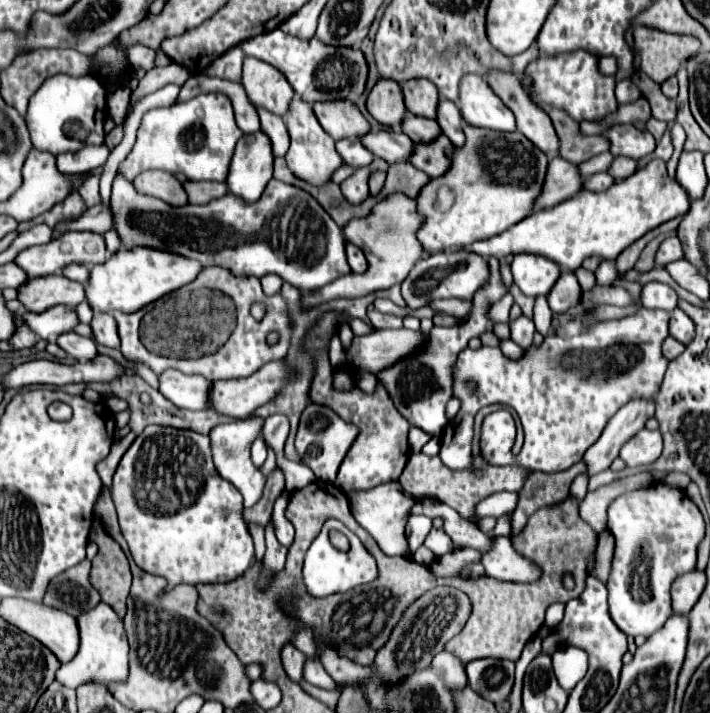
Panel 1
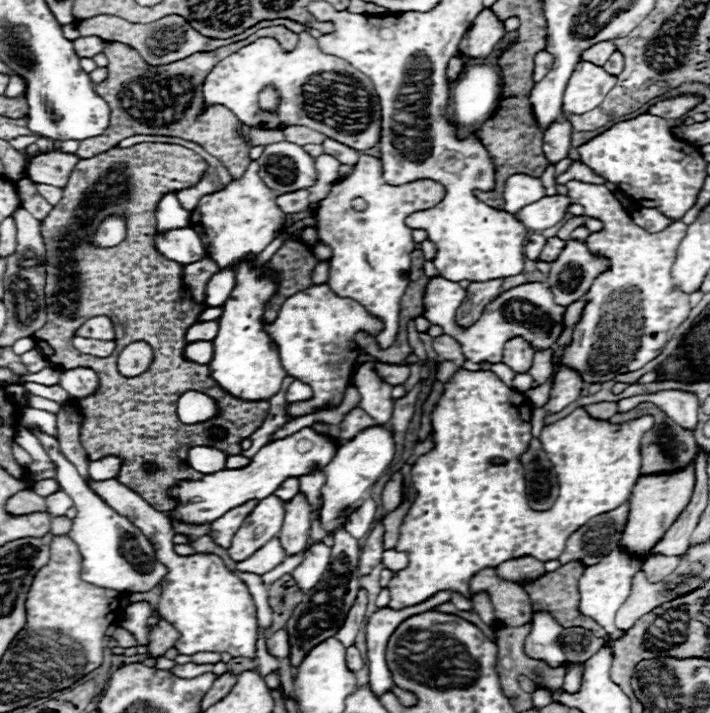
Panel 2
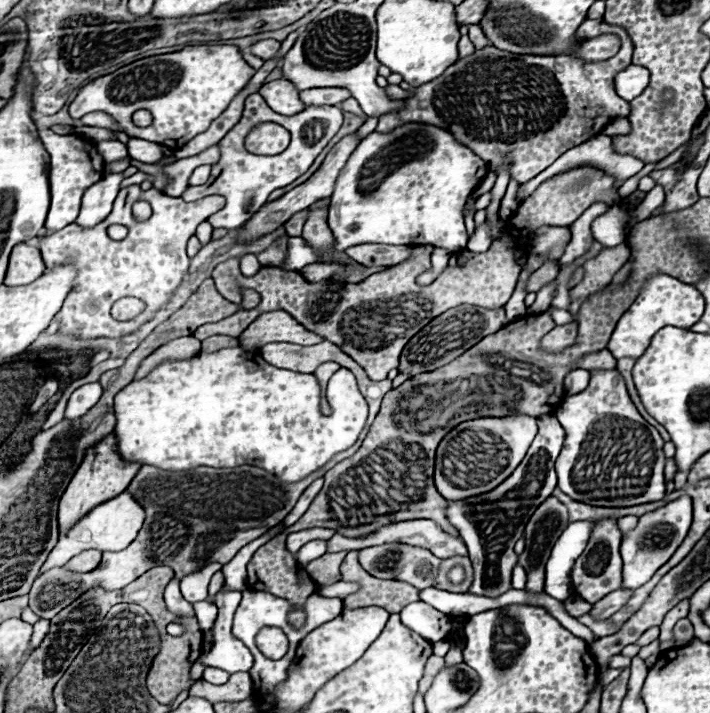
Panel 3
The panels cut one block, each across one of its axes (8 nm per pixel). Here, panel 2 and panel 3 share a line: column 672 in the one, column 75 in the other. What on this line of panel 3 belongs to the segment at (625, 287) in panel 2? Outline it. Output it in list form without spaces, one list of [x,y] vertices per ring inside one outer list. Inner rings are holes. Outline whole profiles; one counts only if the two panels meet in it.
[[[140,186],[122,188],[118,198],[114,200],[112,212],[96,226],[82,228],[78,224],[68,224],[60,232],[54,232],[46,238],[40,238],[40,252],[48,268],[60,264],[76,264],[78,276],[76,284],[64,300],[62,310],[56,314],[60,322],[62,334],[74,334],[78,338],[120,338],[138,330],[144,322],[148,322],[156,310],[162,308],[172,296],[172,292],[180,286],[190,258],[186,256],[186,242],[196,232],[196,226],[214,212],[224,208],[224,198],[208,196],[196,202],[184,202],[182,198],[174,198],[164,194],[158,188],[150,188],[146,192]],[[136,200],[146,200],[152,204],[152,218],[146,222],[136,222],[132,216],[132,204]],[[112,224],[122,224],[128,228],[128,236],[124,240],[108,238],[106,230]],[[124,296],[140,298],[146,308],[132,320],[120,322],[110,316],[110,308],[116,300]]]

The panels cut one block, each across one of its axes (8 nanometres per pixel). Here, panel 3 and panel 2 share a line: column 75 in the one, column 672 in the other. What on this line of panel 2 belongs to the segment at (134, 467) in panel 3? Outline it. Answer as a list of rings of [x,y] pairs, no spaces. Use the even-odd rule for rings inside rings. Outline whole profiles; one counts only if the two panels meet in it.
[[[694,464],[682,472],[674,472],[672,476],[640,476],[638,482],[634,484],[632,496],[628,498],[630,502],[628,522],[618,542],[618,548],[634,556],[648,558],[654,546],[662,540],[666,530],[674,524],[674,520],[680,516],[680,512],[690,502],[692,490],[694,490]]]

